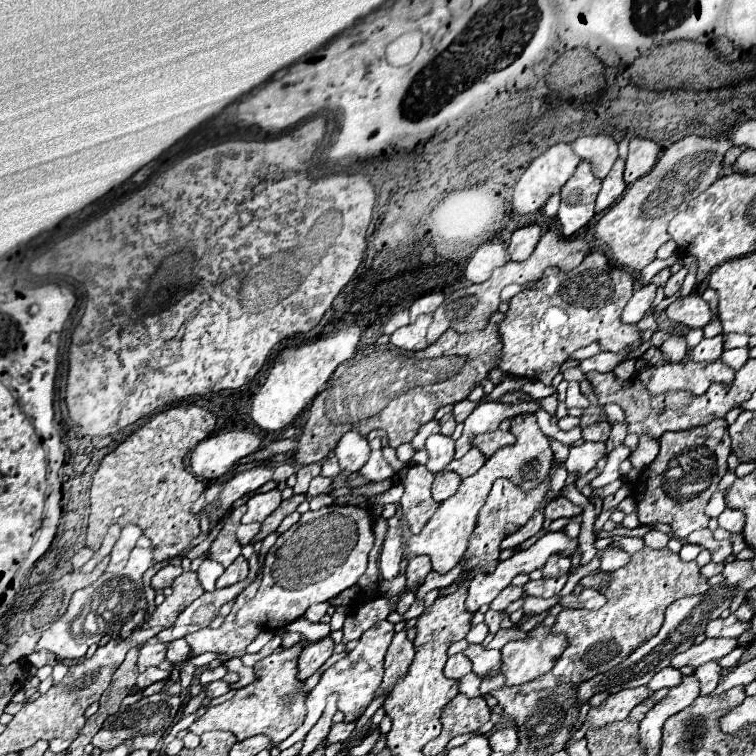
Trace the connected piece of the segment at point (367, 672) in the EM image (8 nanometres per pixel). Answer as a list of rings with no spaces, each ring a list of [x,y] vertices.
[[[379,621],[375,623],[371,629],[367,629],[367,633],[363,633],[363,637],[359,639],[359,645],[349,651],[341,661],[337,661],[335,665],[331,665],[323,675],[321,675],[321,681],[317,683],[317,687],[307,695],[305,699],[305,705],[307,705],[307,717],[303,721],[303,725],[287,739],[283,741],[281,745],[277,745],[281,751],[291,747],[293,743],[297,741],[303,741],[305,735],[309,733],[309,729],[317,723],[317,719],[321,717],[325,705],[327,705],[327,697],[331,693],[335,693],[339,697],[339,711],[345,713],[345,721],[347,723],[353,723],[359,715],[363,715],[363,711],[369,707],[369,703],[373,701],[375,697],[375,691],[381,687],[381,681],[383,681],[383,659],[385,659],[385,653],[387,653],[387,647],[393,639],[395,631],[393,631],[393,623],[391,621]]]

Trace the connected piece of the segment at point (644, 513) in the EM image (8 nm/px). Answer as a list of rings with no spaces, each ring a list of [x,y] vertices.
[[[715,419],[715,421],[711,421],[711,423],[703,425],[703,427],[693,427],[693,429],[689,429],[689,431],[677,431],[677,433],[667,431],[667,433],[663,433],[663,437],[659,439],[659,443],[661,443],[661,451],[659,451],[657,459],[641,473],[641,487],[643,487],[643,489],[641,489],[641,497],[635,497],[635,499],[639,499],[639,503],[637,503],[637,515],[639,515],[639,521],[645,523],[645,525],[667,523],[667,525],[671,525],[671,529],[673,529],[673,533],[675,533],[677,539],[685,539],[691,531],[707,527],[709,517],[705,515],[705,505],[707,505],[709,499],[713,497],[713,493],[715,493],[715,489],[717,489],[721,477],[727,473],[727,457],[729,457],[729,453],[731,453],[731,439],[729,439],[729,433],[727,433],[727,421],[725,421],[725,419]]]

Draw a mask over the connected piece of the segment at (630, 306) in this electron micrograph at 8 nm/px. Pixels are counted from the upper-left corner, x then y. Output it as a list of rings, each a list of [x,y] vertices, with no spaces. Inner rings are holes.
[[[653,283],[637,289],[633,293],[633,297],[627,301],[627,305],[625,305],[623,313],[621,313],[621,321],[625,321],[625,323],[637,323],[645,315],[645,311],[651,307],[651,303],[655,299],[655,289],[657,287]]]

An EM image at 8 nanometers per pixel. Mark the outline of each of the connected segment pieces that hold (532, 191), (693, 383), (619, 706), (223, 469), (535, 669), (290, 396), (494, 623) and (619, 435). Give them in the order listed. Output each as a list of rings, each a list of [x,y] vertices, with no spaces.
[[[557,143],[557,145],[549,147],[537,159],[533,159],[533,163],[525,169],[523,177],[515,185],[515,191],[513,191],[513,215],[527,215],[527,213],[541,211],[545,201],[551,195],[557,195],[561,191],[561,187],[573,175],[573,171],[579,165],[579,161],[581,159],[573,153],[571,145],[567,145],[567,143]]]
[[[723,361],[713,363],[693,363],[687,365],[673,363],[673,365],[661,365],[647,369],[649,377],[645,377],[645,371],[641,371],[641,381],[645,385],[647,379],[647,391],[651,395],[663,395],[669,391],[689,391],[691,395],[701,395],[709,389],[713,383],[729,385],[733,383],[735,371],[727,367]]]
[[[647,685],[635,687],[635,689],[621,689],[619,693],[609,695],[601,707],[589,709],[587,721],[585,721],[583,727],[571,737],[571,741],[577,741],[577,739],[585,737],[585,731],[591,729],[591,727],[601,727],[601,725],[607,725],[607,723],[625,719],[635,705],[639,705],[641,701],[645,701],[645,699],[651,697],[651,695],[653,695],[653,691],[651,691]]]
[[[251,431],[215,433],[201,441],[191,453],[191,469],[205,481],[217,481],[231,471],[231,467],[261,449],[261,439]]]
[[[543,625],[529,631],[529,641],[509,641],[501,649],[507,685],[523,685],[545,675],[565,647],[567,639],[563,635],[547,633],[547,627]]]
[[[349,327],[345,331],[337,331],[327,339],[319,339],[315,343],[301,345],[297,349],[285,349],[275,361],[265,385],[253,397],[251,403],[253,421],[265,431],[279,431],[287,427],[315,399],[315,395],[323,389],[323,385],[329,381],[333,371],[341,363],[353,357],[359,337],[361,337],[361,329]]]
[[[491,609],[485,613],[485,623],[487,623],[487,627],[489,627],[491,633],[499,631],[501,621],[503,621],[503,613],[497,613],[497,611],[491,611]]]
[[[625,423],[613,425],[608,442],[605,443],[607,452],[610,453],[615,447],[617,447],[617,445],[621,445],[623,439],[625,439],[625,435],[627,435],[627,427],[625,427]]]

